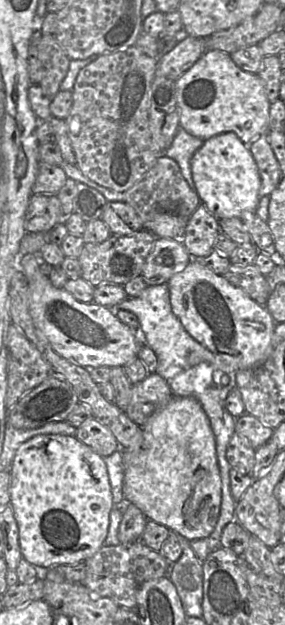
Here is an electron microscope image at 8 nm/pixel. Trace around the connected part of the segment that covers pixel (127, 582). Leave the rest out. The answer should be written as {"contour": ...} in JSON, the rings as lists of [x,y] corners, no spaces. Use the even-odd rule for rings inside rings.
{"contour":[[[141,541],[103,545],[91,558],[83,561],[86,565],[86,577],[83,585],[94,596],[109,598],[120,608],[136,609],[136,594],[140,586],[149,580],[169,577],[171,563],[157,551],[154,551]]]}

